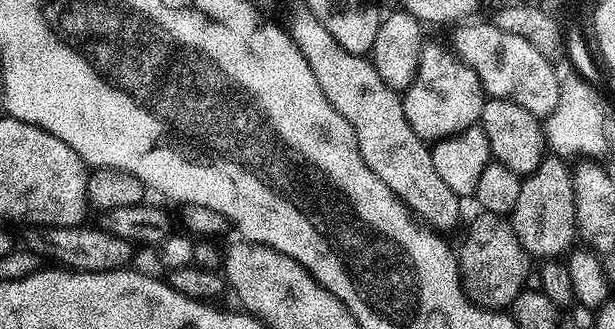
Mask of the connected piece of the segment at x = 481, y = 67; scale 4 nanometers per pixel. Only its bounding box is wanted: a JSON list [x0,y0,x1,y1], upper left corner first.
[453,22,561,115]

